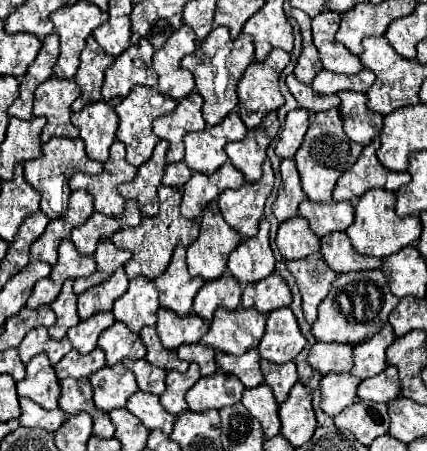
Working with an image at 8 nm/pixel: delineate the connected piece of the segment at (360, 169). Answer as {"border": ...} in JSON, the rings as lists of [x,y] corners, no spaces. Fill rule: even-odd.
{"border":[[[375,138],[371,144],[367,144],[355,162],[351,170],[347,170],[333,190],[333,200],[357,200],[371,188],[385,188],[391,192],[397,192],[401,186],[405,186],[411,180],[409,172],[391,172],[377,160],[377,148],[379,140]]]}

